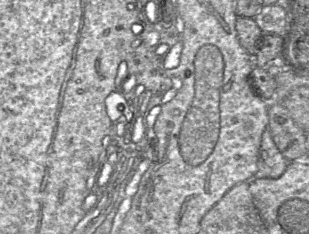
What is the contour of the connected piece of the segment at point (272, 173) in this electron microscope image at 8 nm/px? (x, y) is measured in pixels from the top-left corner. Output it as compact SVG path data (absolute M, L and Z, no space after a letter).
M266 130L262 134L258 168L253 179L261 178L279 178L286 170L289 162L284 158L275 145L270 130Z

